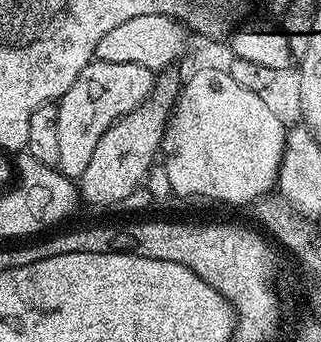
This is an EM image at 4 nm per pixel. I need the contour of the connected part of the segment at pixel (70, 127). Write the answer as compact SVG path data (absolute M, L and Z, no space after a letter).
M102 59L88 63L83 73L75 77L75 85L71 85L56 104L59 113L59 161L56 170L68 179L80 180L83 169L87 169L87 161L91 161L91 153L95 153L95 145L99 145L99 137L103 137L115 121L140 107L141 102L153 92L154 82L155 72L143 69L143 65L114 65Z

